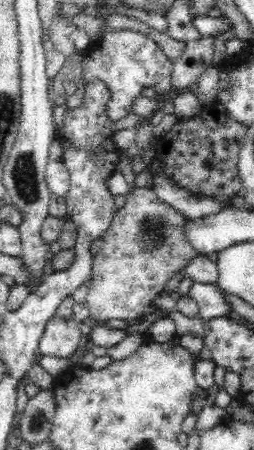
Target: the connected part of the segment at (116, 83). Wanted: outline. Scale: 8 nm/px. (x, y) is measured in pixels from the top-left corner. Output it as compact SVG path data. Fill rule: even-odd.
M113 31L83 51L81 71L83 87L91 83L103 83L109 89L105 117L115 125L129 115L131 103L139 99L145 87L153 87L157 95L165 95L171 91L173 63L167 59L163 49L147 35L135 31Z

